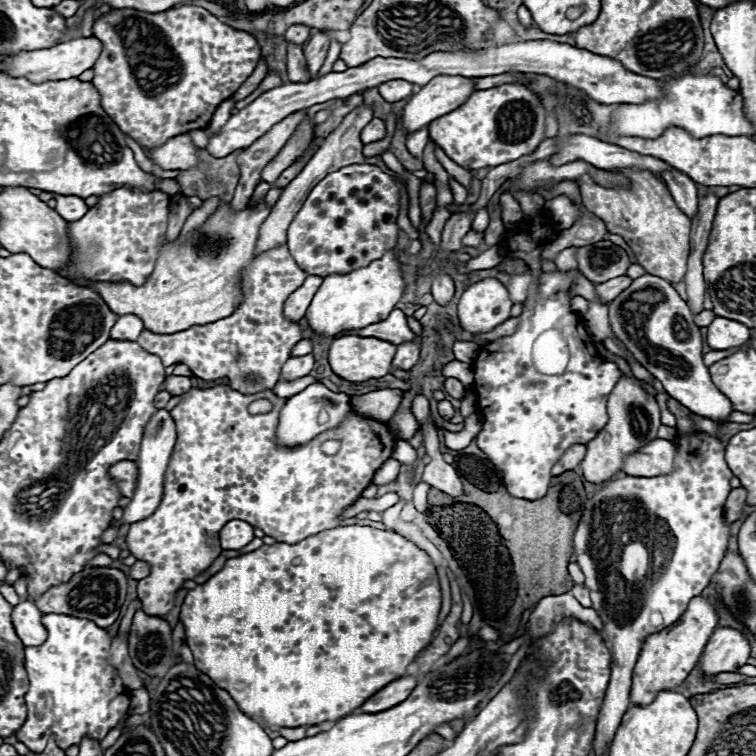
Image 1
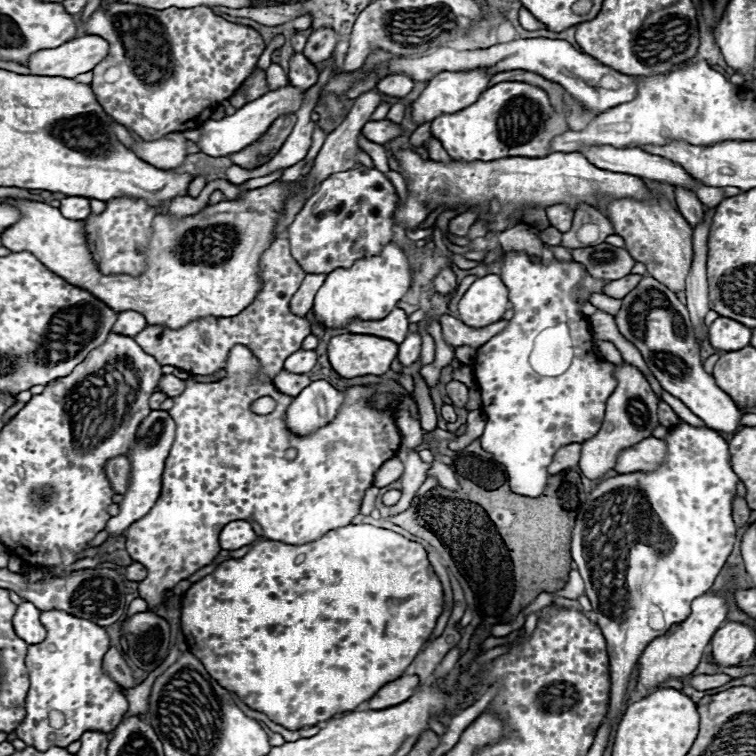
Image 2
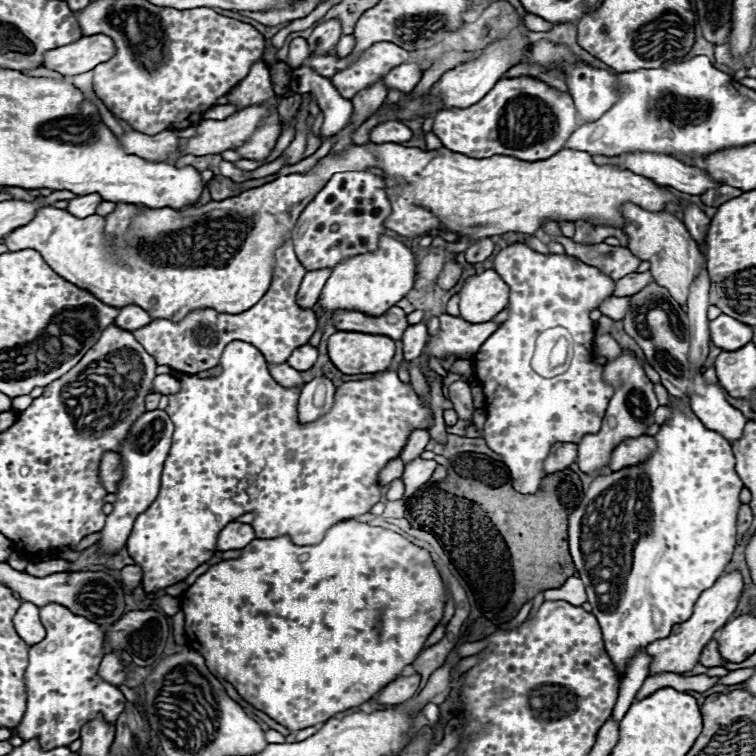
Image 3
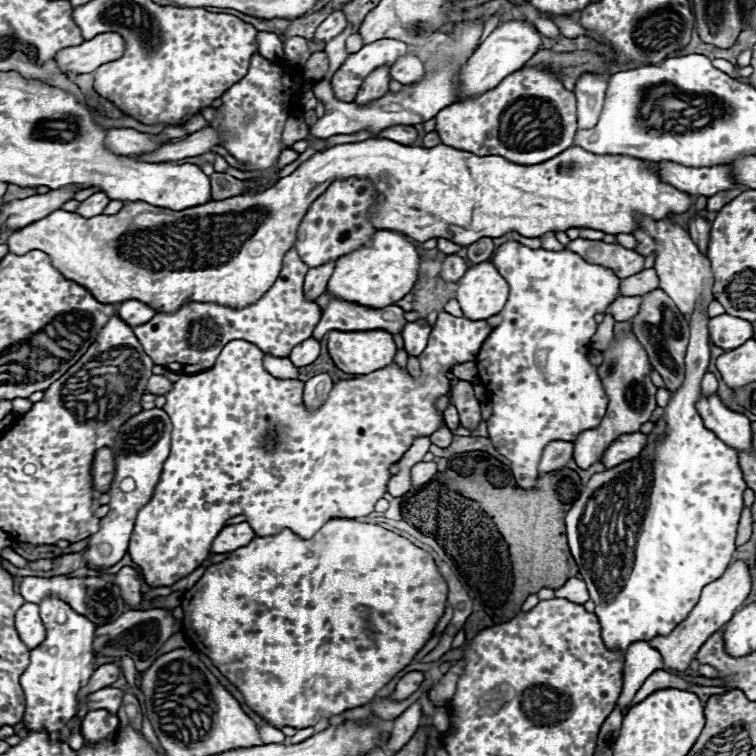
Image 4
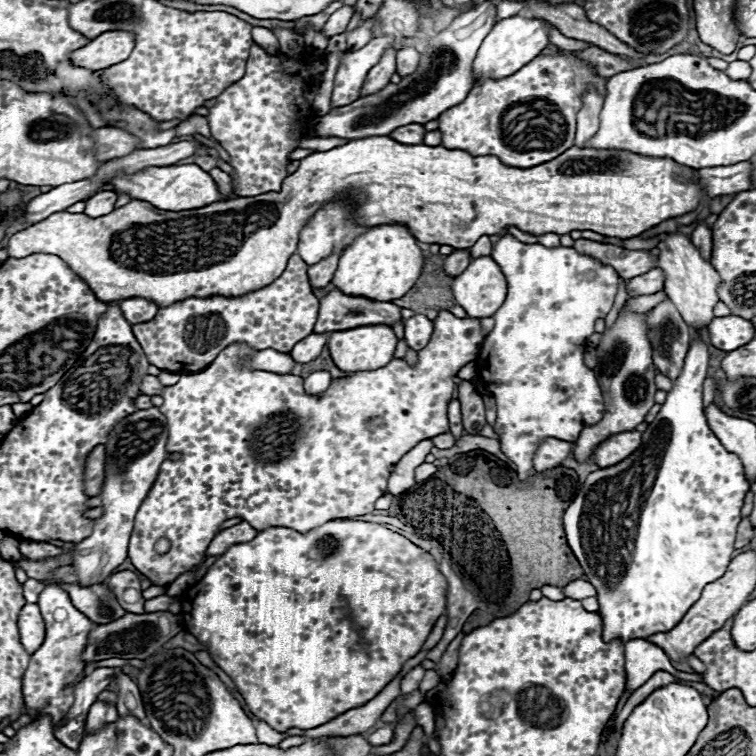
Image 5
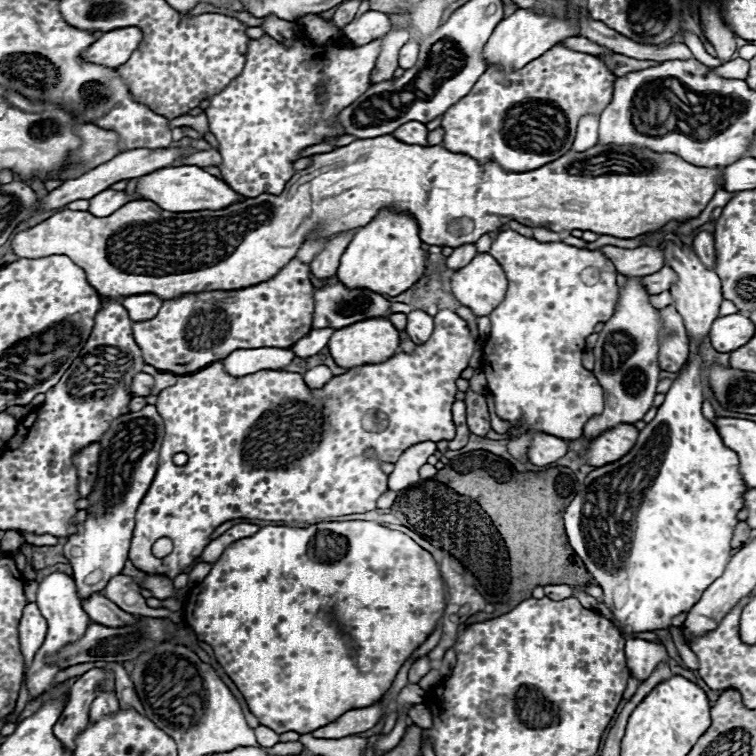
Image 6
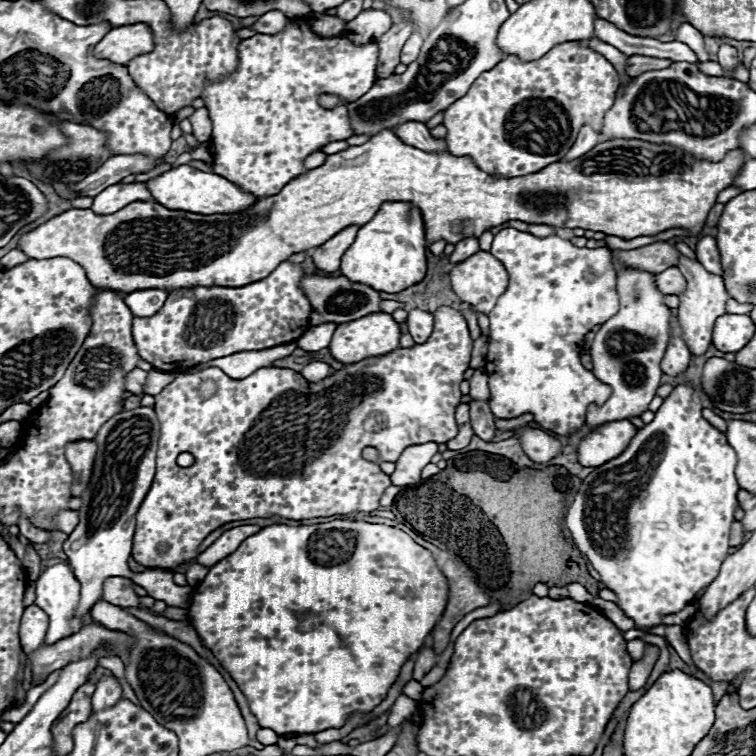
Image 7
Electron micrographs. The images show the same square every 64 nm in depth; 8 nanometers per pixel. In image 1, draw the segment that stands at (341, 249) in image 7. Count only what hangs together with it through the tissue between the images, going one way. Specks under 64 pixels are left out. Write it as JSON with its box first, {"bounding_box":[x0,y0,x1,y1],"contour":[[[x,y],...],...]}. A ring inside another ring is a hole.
{"bounding_box":[284,276,322,320],"contour":[[[308,276],[304,284],[296,292],[292,292],[290,298],[284,302],[284,314],[290,320],[302,320],[320,284],[322,284],[322,276]]]}

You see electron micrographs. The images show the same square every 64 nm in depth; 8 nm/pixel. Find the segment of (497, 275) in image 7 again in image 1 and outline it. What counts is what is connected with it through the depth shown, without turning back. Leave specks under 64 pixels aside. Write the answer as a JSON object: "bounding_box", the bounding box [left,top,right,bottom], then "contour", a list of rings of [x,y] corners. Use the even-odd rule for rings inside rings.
{"bounding_box":[458,278,512,334],"contour":[[[496,278],[474,282],[458,302],[458,320],[466,332],[480,334],[510,318],[512,302],[506,286]]]}

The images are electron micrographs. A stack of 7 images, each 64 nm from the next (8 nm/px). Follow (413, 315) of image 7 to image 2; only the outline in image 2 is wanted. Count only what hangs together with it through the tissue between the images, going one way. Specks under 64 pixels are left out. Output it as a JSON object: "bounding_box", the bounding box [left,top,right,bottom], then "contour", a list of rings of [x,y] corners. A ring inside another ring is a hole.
{"bounding_box":[398,332,422,366],"contour":[[[408,332],[398,352],[398,360],[402,362],[402,366],[410,366],[420,358],[420,346],[422,346],[422,336],[418,332]]]}

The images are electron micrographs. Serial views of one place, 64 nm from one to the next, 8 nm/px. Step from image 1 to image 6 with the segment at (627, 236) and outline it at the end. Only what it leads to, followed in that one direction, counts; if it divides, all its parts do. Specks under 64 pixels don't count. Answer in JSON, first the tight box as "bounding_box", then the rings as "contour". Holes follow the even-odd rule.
{"bounding_box":[664,242,724,348],"contour":[[[668,242],[664,246],[664,252],[666,252],[666,266],[670,266],[678,276],[678,282],[670,290],[672,296],[674,296],[674,306],[680,312],[680,316],[684,318],[688,338],[700,348],[704,338],[710,334],[714,318],[720,316],[720,304],[724,300],[720,278],[718,278],[718,274],[714,270],[708,270],[698,260],[698,256],[692,252],[692,248],[688,248],[688,246],[678,248],[674,242]]]}

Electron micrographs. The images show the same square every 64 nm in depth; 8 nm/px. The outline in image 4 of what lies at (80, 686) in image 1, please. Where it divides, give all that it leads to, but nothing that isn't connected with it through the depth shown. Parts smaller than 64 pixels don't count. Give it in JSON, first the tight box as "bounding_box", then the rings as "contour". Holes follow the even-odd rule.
{"bounding_box":[20,596,122,740],"contour":[[[48,596],[40,602],[40,616],[46,626],[46,640],[30,652],[30,664],[20,678],[22,690],[26,694],[24,722],[26,730],[46,730],[50,740],[64,740],[68,734],[66,722],[70,718],[82,718],[84,714],[96,708],[104,708],[116,714],[118,706],[122,704],[122,690],[102,688],[88,696],[86,706],[78,708],[78,690],[88,682],[88,678],[96,670],[96,656],[90,650],[94,642],[96,624],[74,612],[58,596]]]}

